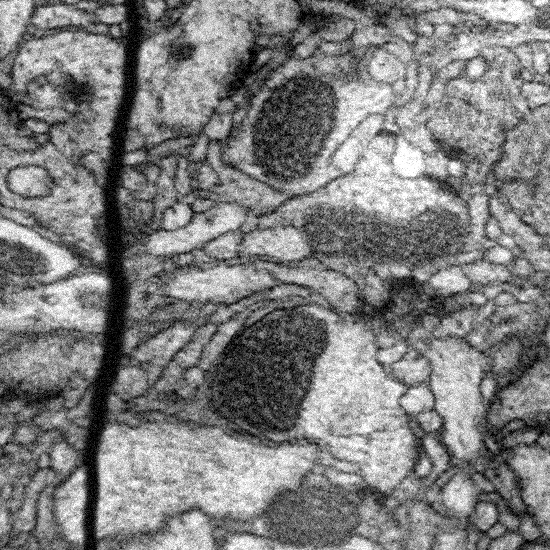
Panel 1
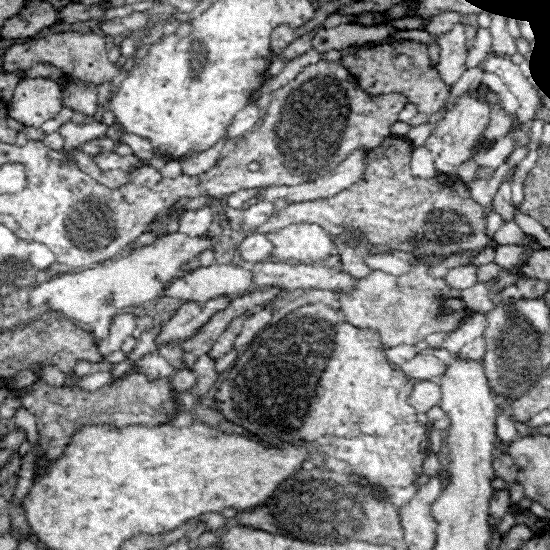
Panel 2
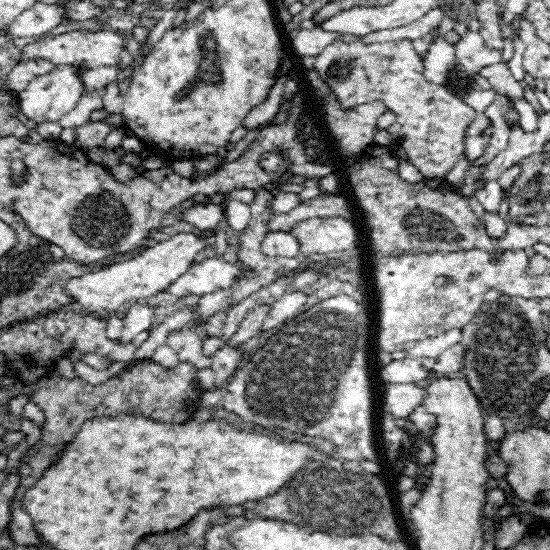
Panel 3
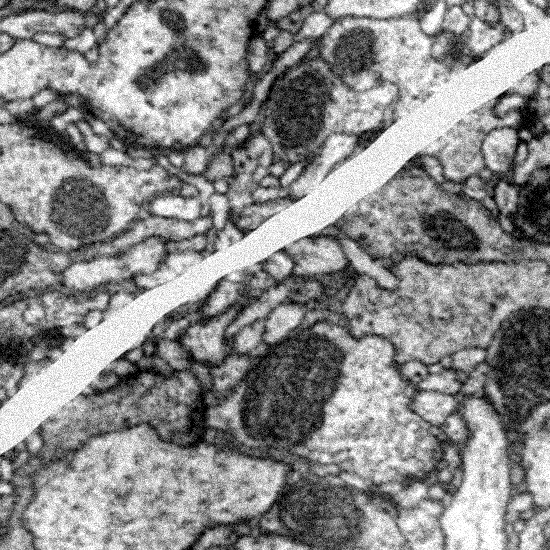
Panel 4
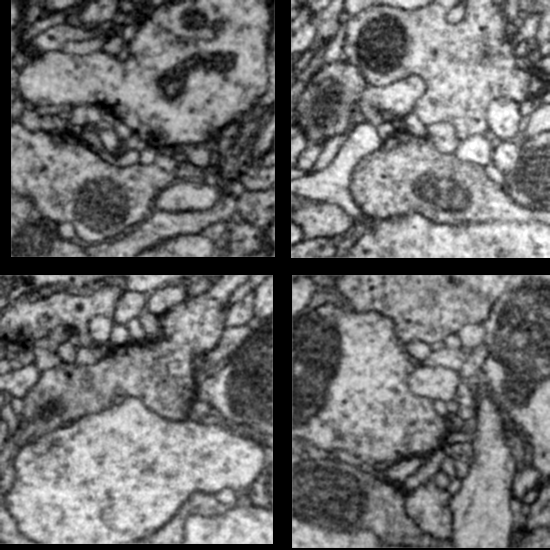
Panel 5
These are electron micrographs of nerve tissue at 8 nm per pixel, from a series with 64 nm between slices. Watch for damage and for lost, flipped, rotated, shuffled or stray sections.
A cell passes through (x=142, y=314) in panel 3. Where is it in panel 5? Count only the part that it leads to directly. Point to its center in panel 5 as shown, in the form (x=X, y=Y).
(x=131, y=305)

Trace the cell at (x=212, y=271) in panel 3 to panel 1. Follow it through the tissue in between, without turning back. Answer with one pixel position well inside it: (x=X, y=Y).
(x=223, y=285)

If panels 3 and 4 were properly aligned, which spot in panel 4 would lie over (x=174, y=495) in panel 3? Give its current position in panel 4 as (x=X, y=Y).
(x=179, y=519)

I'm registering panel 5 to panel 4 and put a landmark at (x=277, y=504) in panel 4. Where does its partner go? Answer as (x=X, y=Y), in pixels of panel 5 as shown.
(x=263, y=481)

